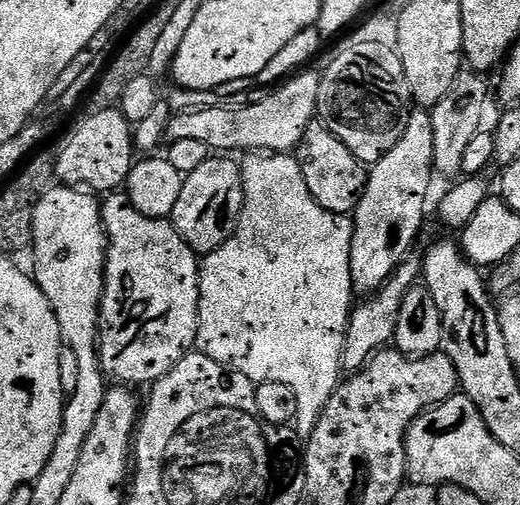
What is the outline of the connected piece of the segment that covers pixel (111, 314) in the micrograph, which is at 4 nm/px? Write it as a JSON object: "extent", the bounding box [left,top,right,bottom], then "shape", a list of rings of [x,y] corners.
{"extent":[101,193,199,385],"shape":[[[124,193],[104,196],[101,220],[109,239],[109,252],[105,258],[105,292],[101,298],[101,367],[106,376],[118,384],[152,385],[197,346],[199,256],[189,248],[187,241],[183,241],[169,219],[143,217]]]}

